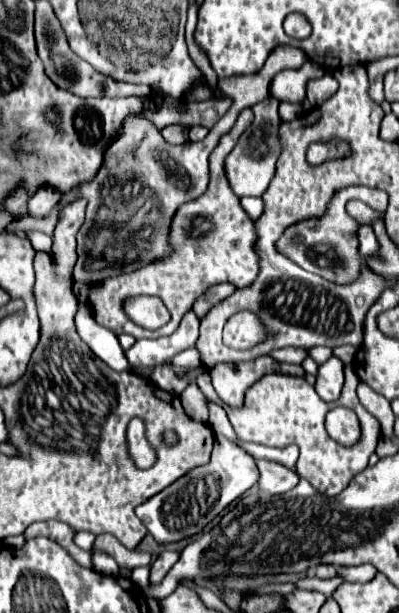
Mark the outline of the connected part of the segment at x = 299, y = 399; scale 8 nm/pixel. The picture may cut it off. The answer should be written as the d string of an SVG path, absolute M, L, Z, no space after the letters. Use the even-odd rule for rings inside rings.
M353 364L345 365L344 374L343 393L335 403L327 403L327 401L319 399L313 385L309 385L303 377L291 377L291 375L283 375L283 373L263 375L259 381L255 381L253 387L249 387L243 409L225 407L227 417L229 417L237 437L243 441L253 441L253 443L261 443L261 445L277 447L277 449L283 449L283 447L295 443L299 447L299 459L297 459L299 477L307 479L319 493L333 497L339 491L343 491L347 487L347 483L359 471L363 471L367 467L367 459L375 451L377 441L379 441L377 433L381 435L379 421L361 405L361 401L357 397L356 390L360 379L355 373ZM277 383L279 383L279 387L277 387ZM249 405L253 405L253 407L257 405L257 411L249 409ZM335 405L353 409L359 417L361 437L353 447L343 447L341 443L331 439L325 431L325 423L323 423L325 415Z

